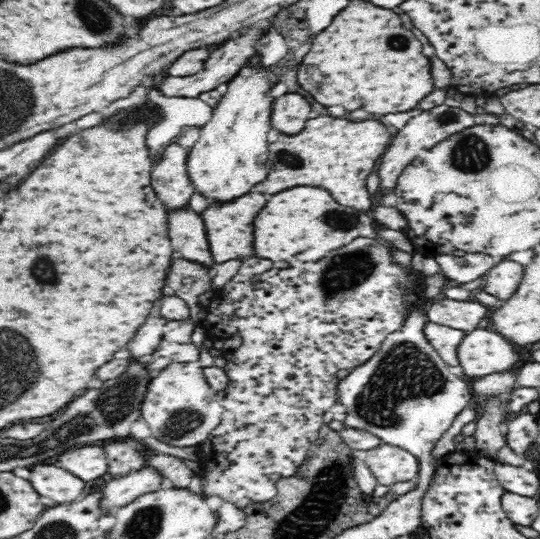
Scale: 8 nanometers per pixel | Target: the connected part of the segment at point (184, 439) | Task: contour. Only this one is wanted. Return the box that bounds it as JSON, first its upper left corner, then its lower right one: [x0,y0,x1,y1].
[141,362,221,446]

